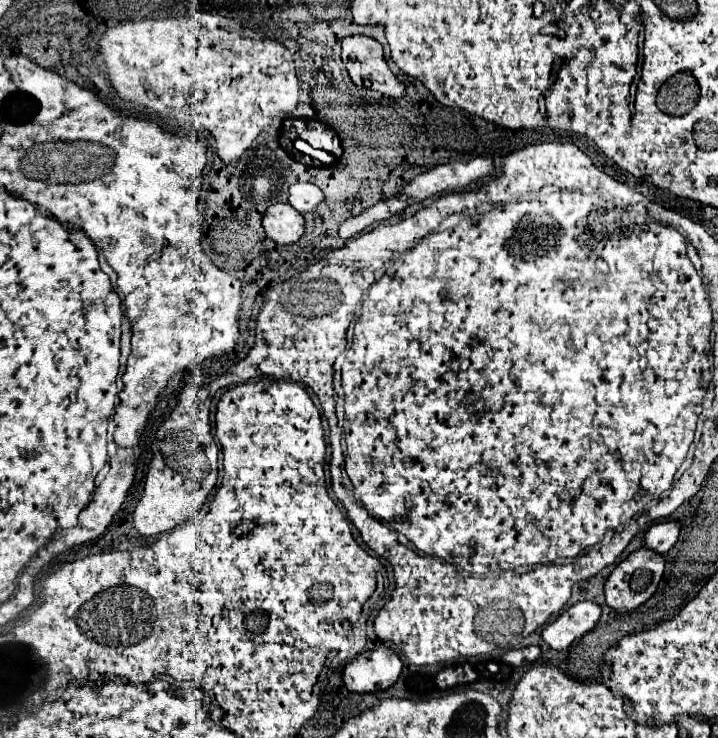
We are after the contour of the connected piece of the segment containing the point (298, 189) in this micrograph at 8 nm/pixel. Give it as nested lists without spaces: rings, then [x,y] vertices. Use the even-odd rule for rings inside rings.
[[[294,182],[288,188],[288,204],[296,208],[300,214],[314,210],[324,200],[322,190],[310,182]]]

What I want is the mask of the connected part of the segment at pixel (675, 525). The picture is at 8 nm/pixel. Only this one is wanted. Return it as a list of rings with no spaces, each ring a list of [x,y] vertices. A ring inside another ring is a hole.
[[[658,522],[646,532],[644,546],[656,550],[658,554],[666,554],[678,542],[678,534],[680,522]]]

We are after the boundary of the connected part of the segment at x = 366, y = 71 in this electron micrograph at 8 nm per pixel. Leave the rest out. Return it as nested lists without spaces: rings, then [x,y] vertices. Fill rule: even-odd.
[[[348,36],[342,40],[342,62],[352,78],[352,82],[356,86],[362,86],[362,80],[370,80],[372,86],[370,90],[380,92],[384,96],[402,96],[404,94],[404,84],[392,74],[392,70],[388,68],[386,60],[382,58],[382,44],[374,38],[368,36]]]

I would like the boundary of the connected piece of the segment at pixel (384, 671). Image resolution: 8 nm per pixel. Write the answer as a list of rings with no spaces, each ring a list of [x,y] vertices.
[[[378,646],[376,650],[358,654],[352,662],[344,668],[344,684],[350,692],[366,694],[366,692],[380,692],[390,688],[402,670],[400,656],[386,648]]]

